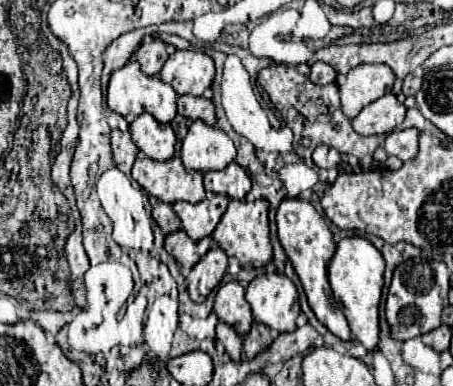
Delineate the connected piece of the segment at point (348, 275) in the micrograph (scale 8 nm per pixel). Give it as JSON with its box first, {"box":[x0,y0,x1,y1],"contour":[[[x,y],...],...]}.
{"box":[328,236,384,350],"contour":[[[362,236],[342,238],[336,246],[332,260],[328,262],[328,280],[336,302],[342,304],[342,312],[350,324],[350,330],[356,340],[360,340],[368,350],[378,346],[378,306],[384,286],[384,258],[378,254],[372,242]]]}

